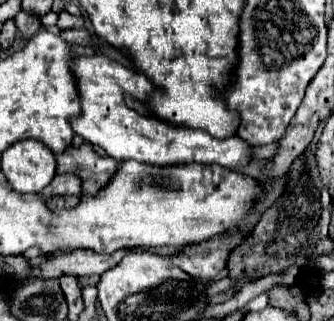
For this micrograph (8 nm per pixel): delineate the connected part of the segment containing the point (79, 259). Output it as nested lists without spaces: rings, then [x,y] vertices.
[[[74,250],[64,256],[50,258],[34,268],[32,276],[38,278],[58,278],[62,274],[72,276],[92,276],[92,274],[104,274],[110,270],[110,266],[116,266],[122,260],[122,254],[128,254],[132,250],[118,250],[114,254],[90,254],[90,250]]]

